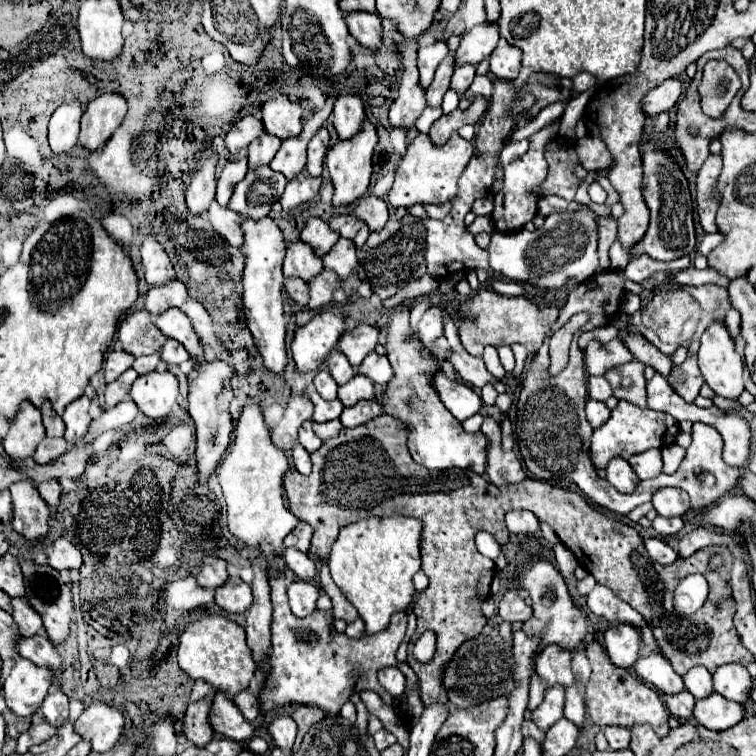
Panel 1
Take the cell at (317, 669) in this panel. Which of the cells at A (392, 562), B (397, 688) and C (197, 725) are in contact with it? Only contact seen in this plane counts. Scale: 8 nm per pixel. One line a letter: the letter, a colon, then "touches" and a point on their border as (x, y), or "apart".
A: touches (388, 624)
B: touches (384, 688)
C: apart

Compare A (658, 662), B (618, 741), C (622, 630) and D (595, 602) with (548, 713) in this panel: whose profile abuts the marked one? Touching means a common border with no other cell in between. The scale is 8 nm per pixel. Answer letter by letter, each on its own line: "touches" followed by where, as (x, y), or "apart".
A: apart
B: apart
C: apart
D: apart

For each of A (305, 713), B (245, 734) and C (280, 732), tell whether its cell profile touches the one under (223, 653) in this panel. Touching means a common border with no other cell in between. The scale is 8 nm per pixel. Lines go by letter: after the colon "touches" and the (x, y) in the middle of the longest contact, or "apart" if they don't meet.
A: apart
B: touches (225, 694)
C: apart

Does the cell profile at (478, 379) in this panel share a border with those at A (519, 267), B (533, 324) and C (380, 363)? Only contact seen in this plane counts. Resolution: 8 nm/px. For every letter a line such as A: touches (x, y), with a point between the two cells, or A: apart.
A: apart
B: touches (471, 353)
C: apart

